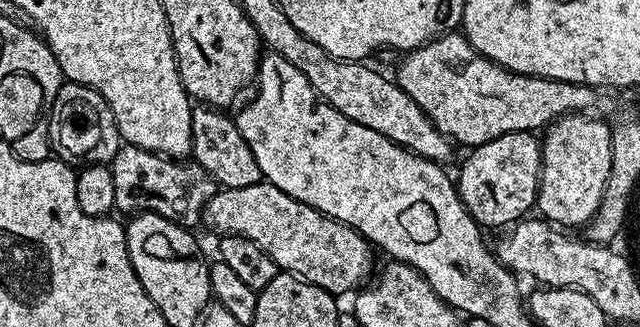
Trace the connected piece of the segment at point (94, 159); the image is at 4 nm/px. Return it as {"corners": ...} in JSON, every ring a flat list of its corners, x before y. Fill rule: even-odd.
{"corners":[[78,82,61,85,49,110,49,149,60,162,74,168,103,166,112,163,122,144,115,116,99,92]]}

